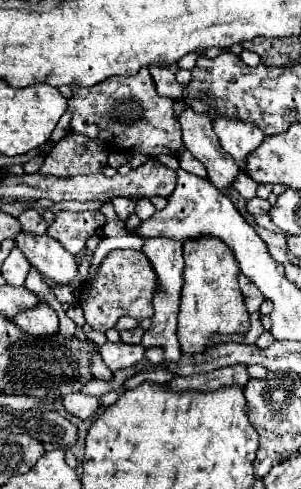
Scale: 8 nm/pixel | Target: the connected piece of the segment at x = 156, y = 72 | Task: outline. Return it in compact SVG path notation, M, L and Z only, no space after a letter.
M151 65L149 73L157 85L157 93L163 97L171 97L171 99L181 99L183 97L183 85L177 83L173 71L169 67L159 67L159 65Z

